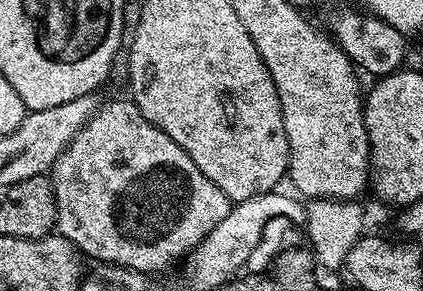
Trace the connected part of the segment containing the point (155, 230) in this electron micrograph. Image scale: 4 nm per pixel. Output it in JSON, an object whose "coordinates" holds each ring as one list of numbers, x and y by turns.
{"coordinates":[[128,98,112,100,109,104,101,103,97,107,96,112,86,122,84,129,73,138,66,151,52,164,50,179,56,199,55,231,66,237,76,247,77,252,87,259,89,256,92,262,116,264,119,268,129,268,145,274,157,274,156,272,162,271,167,264,187,257,193,248,200,245,202,238,206,238,206,234,210,234,210,230,214,230,214,226,218,226,218,222,222,222,226,214,230,214,233,205,233,201,229,200,226,194,222,194,222,190,218,190,218,186,214,186,214,182,210,182,210,178,206,178,206,174,202,174,198,166,194,166,194,158,190,158,190,154,186,154,186,150,182,150,182,146,178,146,178,142,170,138,170,134,166,134,158,126,150,123,142,114,142,110,138,110,138,106]]}

